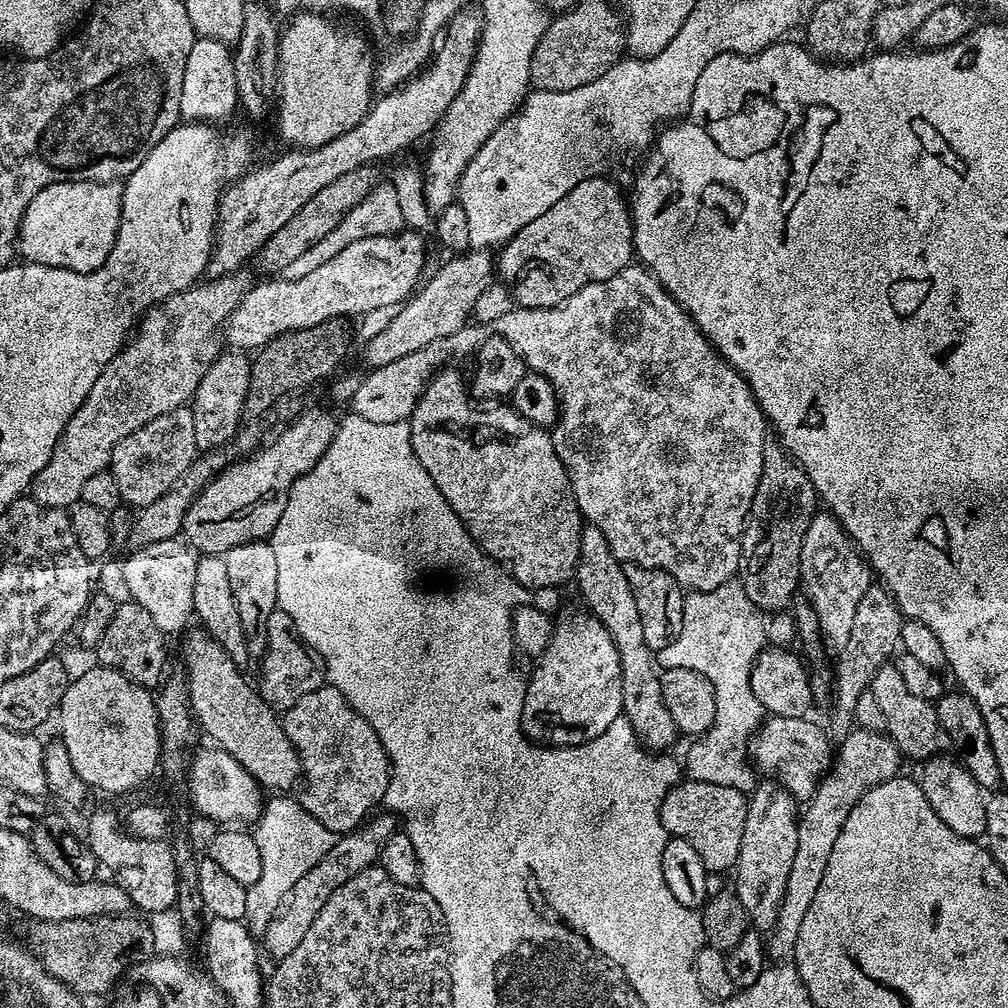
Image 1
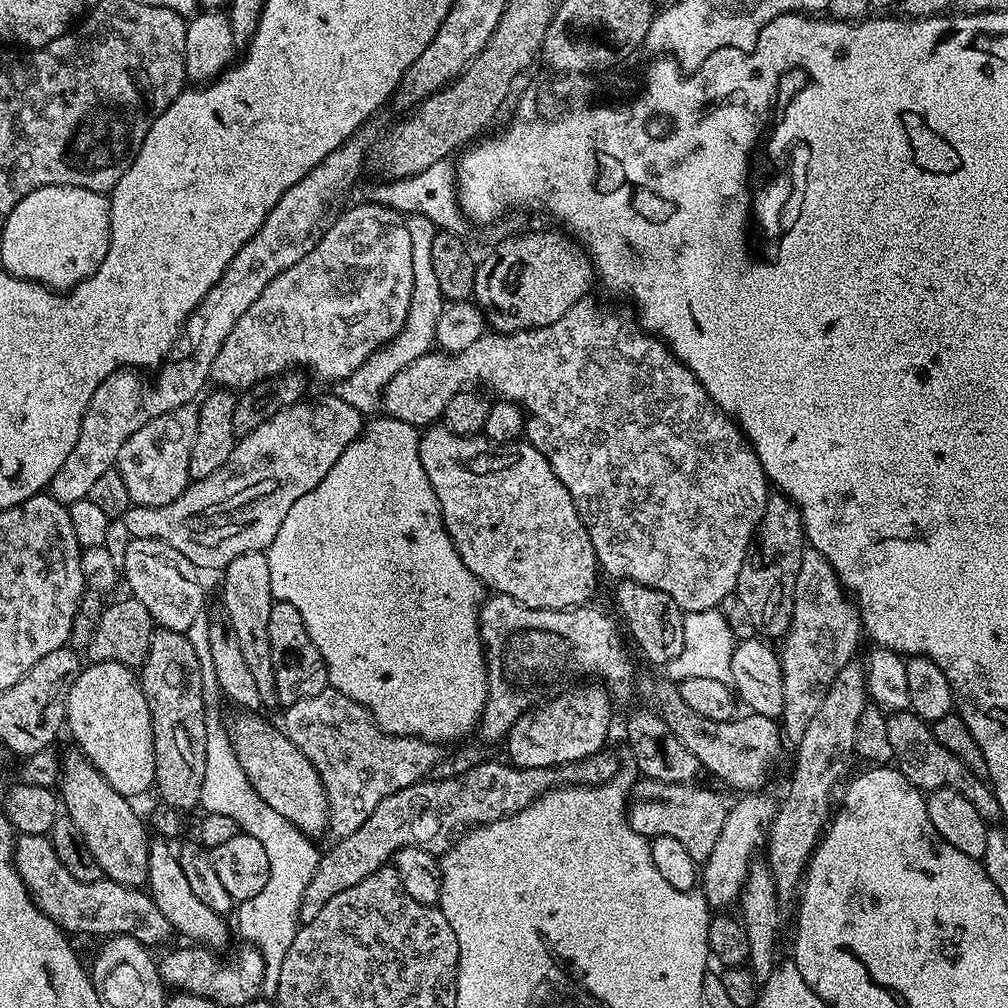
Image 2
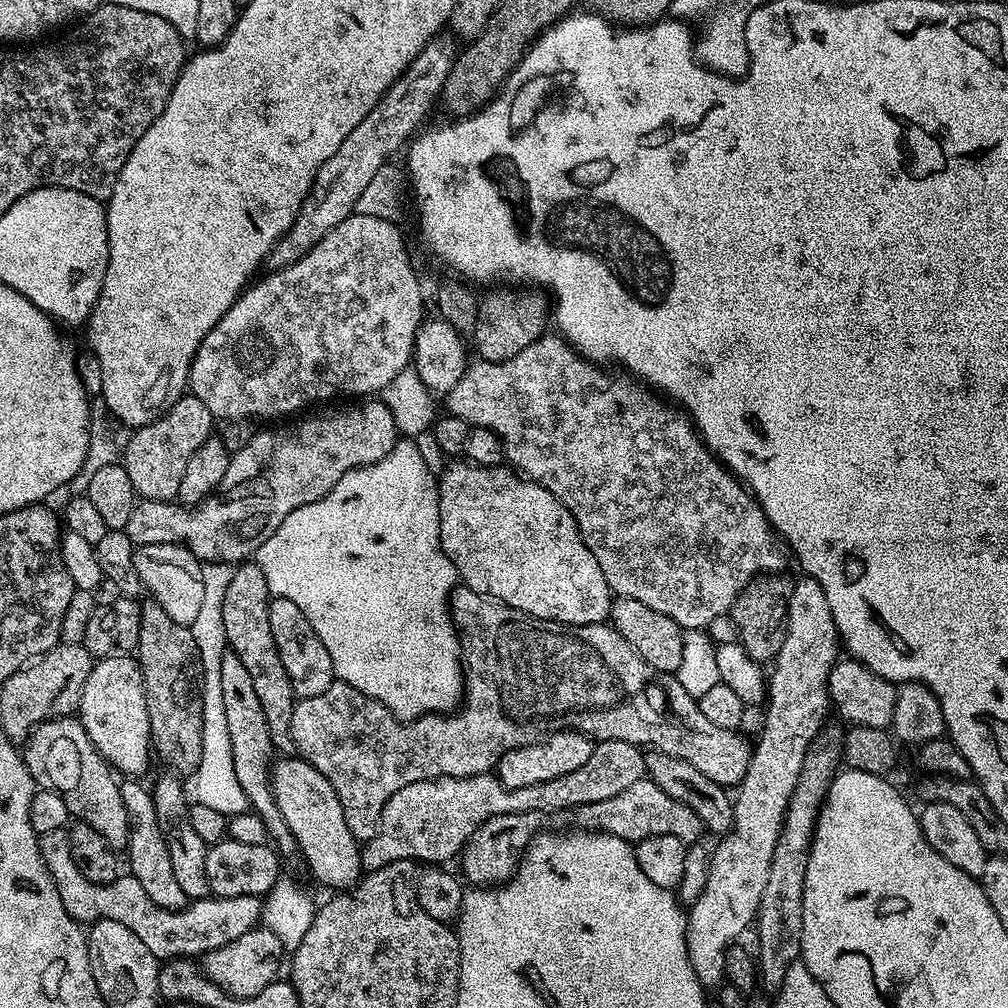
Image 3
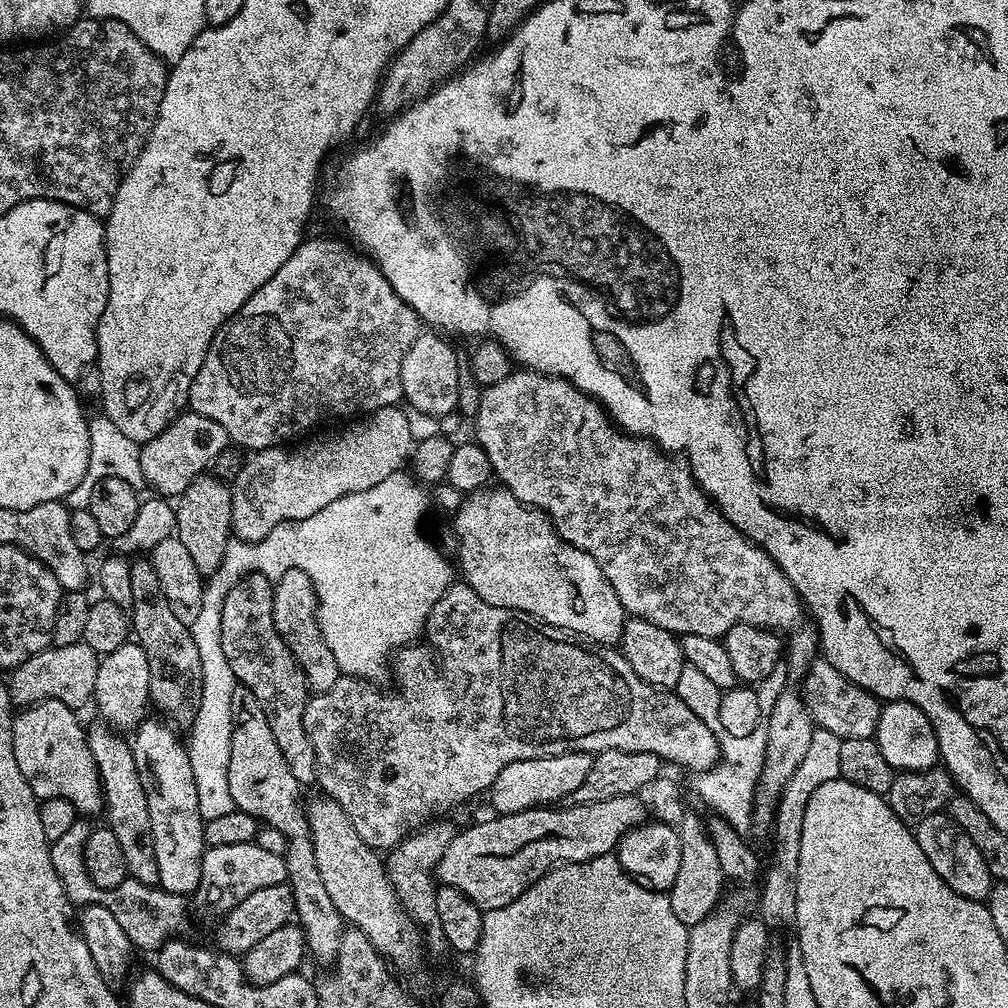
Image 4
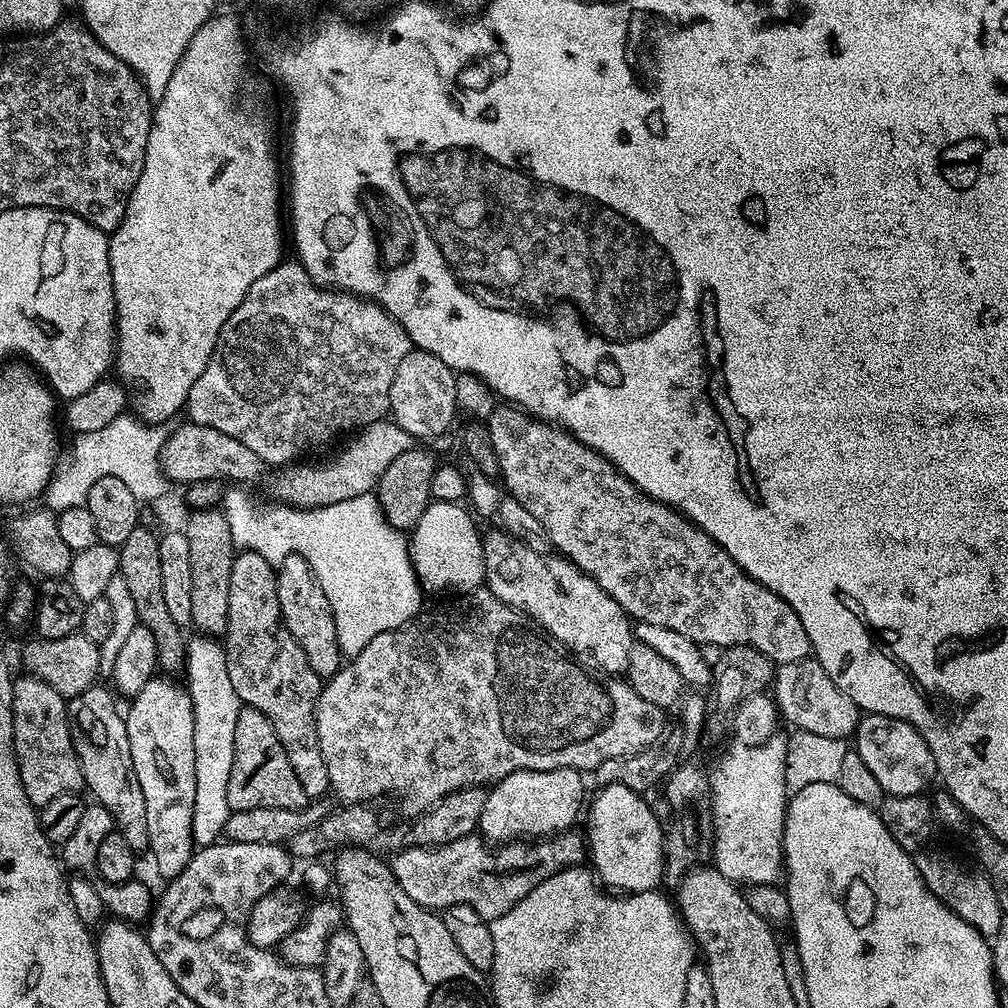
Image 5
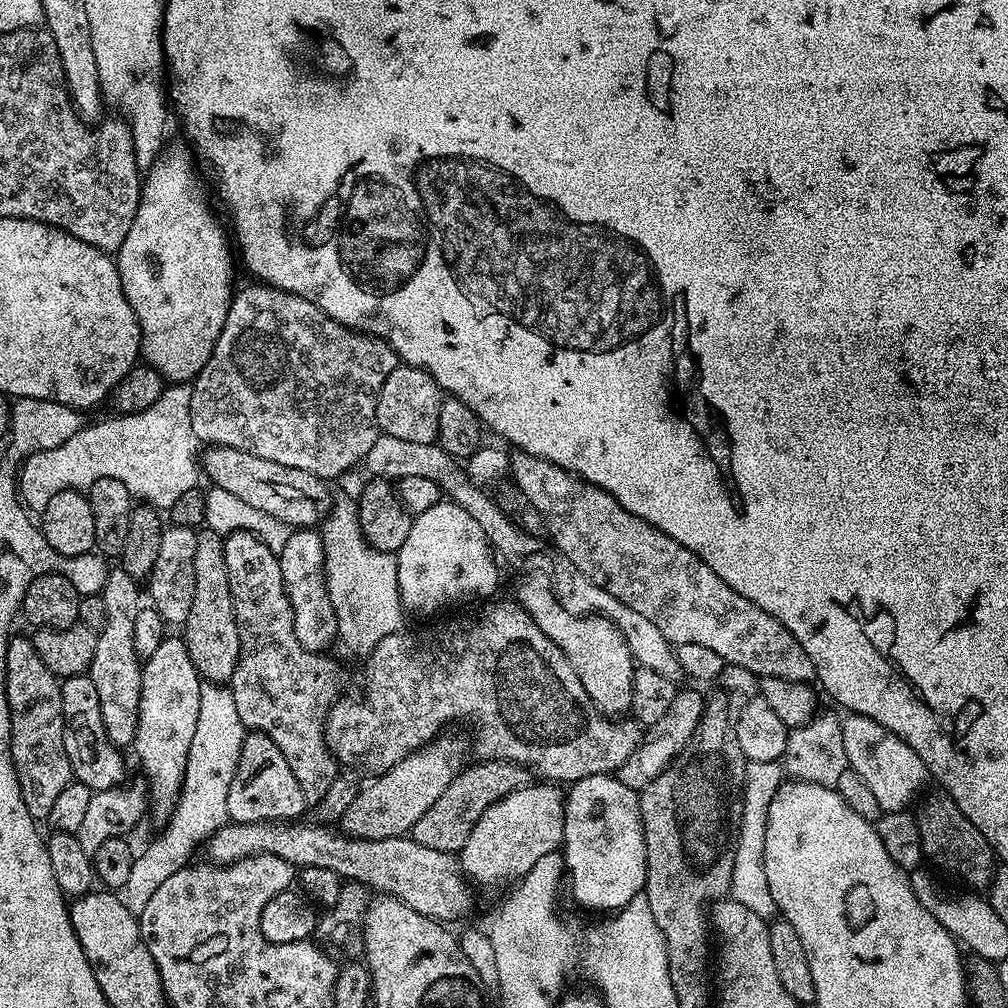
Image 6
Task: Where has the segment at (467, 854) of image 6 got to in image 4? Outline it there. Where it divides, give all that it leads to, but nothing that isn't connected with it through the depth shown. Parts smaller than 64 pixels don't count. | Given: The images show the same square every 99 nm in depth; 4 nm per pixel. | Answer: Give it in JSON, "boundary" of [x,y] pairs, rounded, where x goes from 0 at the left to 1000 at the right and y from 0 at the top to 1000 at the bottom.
{"boundary":[[[563,746],[542,752],[506,756],[506,760],[502,760],[498,768],[490,772],[486,783],[488,798],[492,801],[491,805],[496,808],[510,808],[518,804],[538,802],[563,795],[567,786],[573,784],[573,780],[577,780],[581,768],[585,768],[587,751],[586,746]]]}

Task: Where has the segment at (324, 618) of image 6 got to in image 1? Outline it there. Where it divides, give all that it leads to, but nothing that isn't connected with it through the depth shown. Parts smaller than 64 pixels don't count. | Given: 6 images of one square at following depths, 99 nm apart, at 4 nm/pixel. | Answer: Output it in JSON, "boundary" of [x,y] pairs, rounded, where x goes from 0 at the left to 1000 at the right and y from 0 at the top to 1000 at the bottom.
{"boundary":[[[276,601],[268,609],[266,616],[262,618],[262,626],[266,629],[266,640],[262,646],[262,650],[257,652],[256,655],[256,659],[258,659],[258,679],[256,675],[256,686],[258,691],[275,708],[281,708],[286,705],[288,700],[292,700],[292,696],[296,696],[296,692],[301,692],[303,688],[308,688],[312,685],[322,682],[321,655],[297,631],[296,621],[292,621],[292,613],[288,613],[288,609],[284,609]]]}

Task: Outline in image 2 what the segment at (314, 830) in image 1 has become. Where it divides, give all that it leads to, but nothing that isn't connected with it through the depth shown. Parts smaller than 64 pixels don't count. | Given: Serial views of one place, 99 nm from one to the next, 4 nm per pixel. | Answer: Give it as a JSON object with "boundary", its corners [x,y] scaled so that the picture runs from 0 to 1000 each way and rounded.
{"boundary":[[[207,708],[204,712],[204,772],[200,776],[198,802],[203,807],[224,808],[224,812],[232,812],[241,828],[256,831],[256,835],[260,835],[266,844],[270,864],[266,880],[260,883],[260,887],[252,887],[252,891],[237,894],[232,905],[232,921],[238,924],[242,932],[239,934],[255,940],[262,951],[258,988],[273,989],[276,966],[280,966],[280,954],[299,916],[300,887],[304,887],[304,879],[308,879],[308,871],[312,871],[312,863],[319,848],[318,842],[313,842],[314,834],[310,829],[280,812],[280,808],[275,808],[270,801],[264,800],[264,796],[260,796],[260,792],[256,792],[232,748],[223,719],[220,714],[218,718],[213,708]]]}

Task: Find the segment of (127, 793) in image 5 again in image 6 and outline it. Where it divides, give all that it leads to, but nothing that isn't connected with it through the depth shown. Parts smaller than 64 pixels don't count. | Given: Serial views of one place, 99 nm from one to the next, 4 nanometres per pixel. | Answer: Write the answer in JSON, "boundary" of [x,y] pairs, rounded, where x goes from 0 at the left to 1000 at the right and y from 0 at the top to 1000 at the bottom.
{"boundary":[[[65,671],[60,675],[62,688],[62,708],[63,709],[63,739],[65,752],[69,752],[69,760],[74,777],[89,780],[92,786],[100,786],[124,777],[123,754],[120,743],[111,739],[105,728],[105,720],[101,716],[101,700],[97,696],[97,685],[93,685],[91,672]]]}

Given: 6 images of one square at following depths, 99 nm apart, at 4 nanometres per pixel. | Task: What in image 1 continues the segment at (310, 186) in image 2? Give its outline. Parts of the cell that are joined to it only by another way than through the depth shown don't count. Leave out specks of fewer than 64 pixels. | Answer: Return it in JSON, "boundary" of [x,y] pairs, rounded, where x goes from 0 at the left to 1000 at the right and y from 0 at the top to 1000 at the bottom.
{"boundary":[[[237,268],[215,278],[195,281],[183,290],[166,294],[161,301],[153,303],[139,314],[127,340],[103,364],[101,371],[97,371],[97,379],[93,379],[89,391],[85,391],[85,399],[81,399],[69,419],[65,419],[54,442],[54,450],[50,450],[50,458],[46,458],[46,462],[42,462],[42,466],[38,466],[32,475],[31,495],[42,502],[64,506],[80,499],[81,482],[85,482],[90,472],[104,467],[110,461],[113,442],[117,442],[125,431],[133,431],[137,423],[145,423],[145,419],[174,405],[182,405],[189,398],[196,387],[196,379],[200,379],[200,371],[204,371],[215,353],[219,352],[218,332],[222,318],[228,315],[236,300],[240,300],[246,291],[248,277],[244,271]]]}

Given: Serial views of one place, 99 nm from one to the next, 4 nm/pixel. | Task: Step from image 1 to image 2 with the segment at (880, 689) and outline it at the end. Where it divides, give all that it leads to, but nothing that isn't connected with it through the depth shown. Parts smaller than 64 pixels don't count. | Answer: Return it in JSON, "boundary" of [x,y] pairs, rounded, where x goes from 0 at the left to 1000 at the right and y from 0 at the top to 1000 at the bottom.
{"boundary":[[[904,704],[886,705],[881,710],[881,723],[888,761],[907,781],[918,788],[930,786],[933,782],[945,782],[947,786],[954,788],[954,792],[958,792],[958,796],[962,796],[962,800],[966,800],[966,804],[970,804],[977,815],[993,813],[990,792],[984,787],[983,781],[973,771],[965,768],[949,750],[942,748],[942,744],[938,744],[938,740],[935,740],[931,732],[927,732],[922,715],[911,712]]]}

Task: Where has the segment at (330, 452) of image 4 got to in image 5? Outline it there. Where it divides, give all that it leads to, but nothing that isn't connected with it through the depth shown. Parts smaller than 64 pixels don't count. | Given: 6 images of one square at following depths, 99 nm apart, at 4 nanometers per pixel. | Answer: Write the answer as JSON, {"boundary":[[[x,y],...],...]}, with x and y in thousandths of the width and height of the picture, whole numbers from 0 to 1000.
{"boundary":[[[385,415],[363,422],[346,437],[349,438],[330,456],[325,456],[322,460],[294,458],[275,467],[278,469],[270,476],[270,492],[274,495],[271,497],[287,504],[305,506],[322,504],[347,494],[364,492],[372,485],[379,470],[383,470],[383,462],[387,462],[387,458],[391,458],[395,450],[399,450],[411,440],[411,434],[403,431],[403,427],[399,427]]]}

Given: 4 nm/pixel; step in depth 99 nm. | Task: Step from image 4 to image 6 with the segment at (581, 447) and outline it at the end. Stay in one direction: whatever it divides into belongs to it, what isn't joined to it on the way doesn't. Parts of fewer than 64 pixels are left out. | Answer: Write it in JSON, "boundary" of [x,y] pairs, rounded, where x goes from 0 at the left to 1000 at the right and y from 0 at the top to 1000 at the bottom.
{"boundary":[[[512,446],[506,452],[506,472],[518,486],[524,498],[538,510],[544,523],[546,536],[552,539],[551,547],[560,555],[569,558],[585,577],[593,577],[601,589],[609,589],[613,597],[621,597],[625,605],[633,605],[643,616],[649,617],[656,629],[668,641],[692,638],[708,645],[719,659],[731,659],[744,665],[751,673],[767,671],[778,675],[806,677],[810,675],[810,662],[804,657],[804,649],[796,645],[792,633],[772,617],[760,605],[748,601],[744,593],[736,593],[732,585],[724,585],[700,558],[696,558],[685,546],[681,546],[656,524],[645,522],[637,514],[625,510],[609,493],[588,480],[572,474],[533,452]]]}

